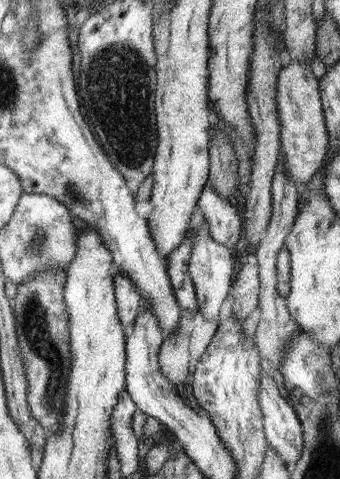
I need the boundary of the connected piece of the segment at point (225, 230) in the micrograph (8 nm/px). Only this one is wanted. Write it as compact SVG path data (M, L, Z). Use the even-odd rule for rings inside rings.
M210 184L202 189L198 199L198 207L208 224L210 236L220 243L232 249L237 246L242 231L242 219L240 218L238 202L229 202L220 199L216 191L212 191Z

